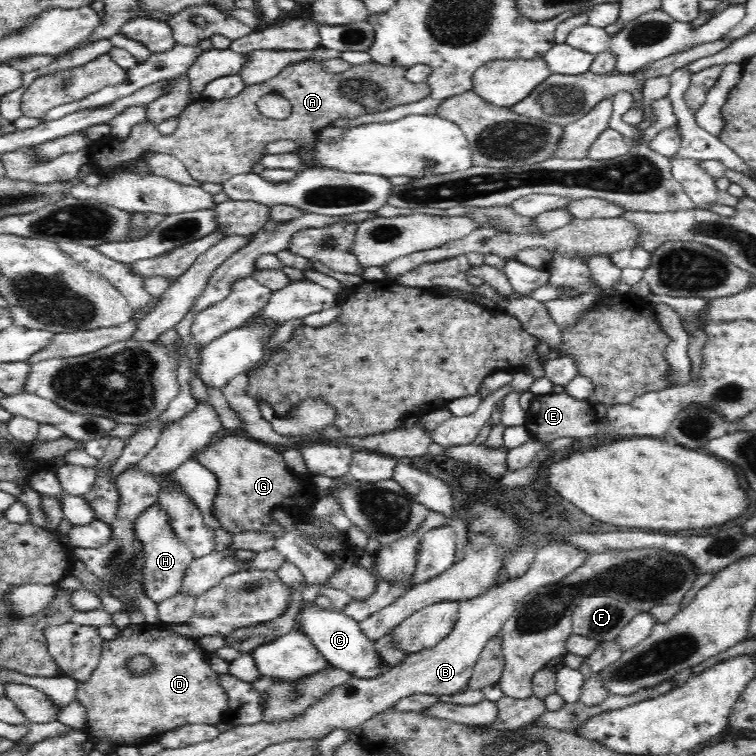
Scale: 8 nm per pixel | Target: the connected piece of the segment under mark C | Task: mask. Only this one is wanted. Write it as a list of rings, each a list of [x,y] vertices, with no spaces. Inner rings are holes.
[[[309,603],[302,610],[298,610],[296,623],[301,626],[300,631],[312,639],[316,649],[324,655],[332,666],[350,673],[354,678],[371,680],[382,677],[389,669],[383,662],[383,657],[374,649],[374,643],[362,632],[359,623],[346,616],[342,611],[322,609]]]

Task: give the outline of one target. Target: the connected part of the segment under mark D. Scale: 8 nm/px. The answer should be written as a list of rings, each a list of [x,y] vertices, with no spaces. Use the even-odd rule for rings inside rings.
[[[144,622],[130,624],[119,631],[116,638],[104,641],[98,667],[92,672],[90,681],[78,685],[75,700],[86,708],[86,728],[91,743],[110,741],[117,748],[121,745],[140,746],[152,743],[164,732],[186,724],[216,725],[228,710],[228,695],[218,682],[218,673],[214,673],[198,641],[162,630],[156,624]],[[138,655],[148,656],[155,668],[148,675],[130,673],[128,662]]]

